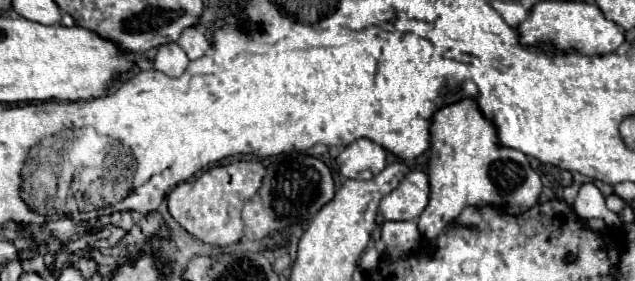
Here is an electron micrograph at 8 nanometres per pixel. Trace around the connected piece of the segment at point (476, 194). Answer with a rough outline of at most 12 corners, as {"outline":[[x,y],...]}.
{"outline":[[470,97],[430,123],[430,242],[468,205],[522,213],[542,185]]}

